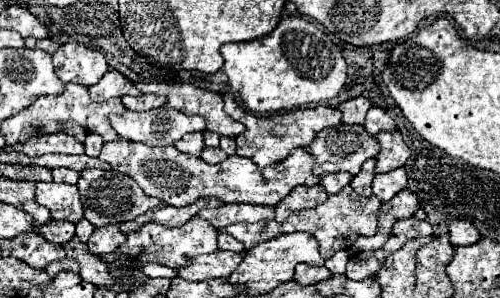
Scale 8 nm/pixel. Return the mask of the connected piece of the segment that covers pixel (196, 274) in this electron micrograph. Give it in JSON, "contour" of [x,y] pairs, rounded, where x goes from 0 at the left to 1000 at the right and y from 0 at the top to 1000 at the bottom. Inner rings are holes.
{"contour":[[[442,839],[426,852],[402,852],[386,866],[378,893],[362,899],[358,926],[370,940],[386,940],[386,946],[402,946],[418,933],[458,933],[458,919],[466,919],[466,906],[478,893],[486,859],[490,859],[490,839],[486,852],[442,846]]]}

